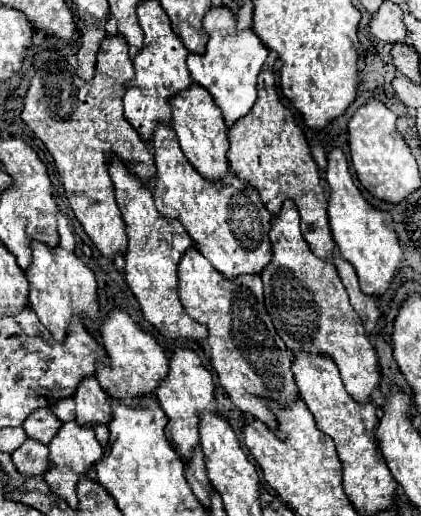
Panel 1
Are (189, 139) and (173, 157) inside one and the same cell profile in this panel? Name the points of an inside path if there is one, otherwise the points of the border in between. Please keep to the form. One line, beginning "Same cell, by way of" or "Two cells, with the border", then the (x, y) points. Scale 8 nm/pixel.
Two cells, with the border (171, 125), (179, 139), (183, 154), (191, 163), (191, 166), (205, 180), (214, 183), (222, 182), (231, 173)

